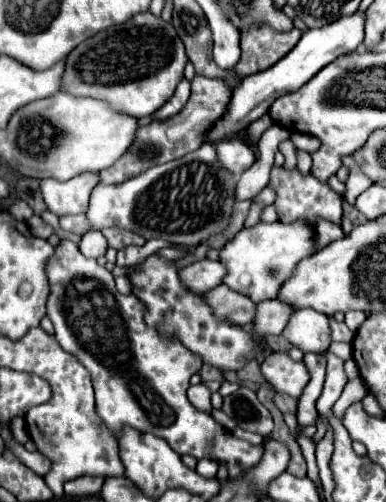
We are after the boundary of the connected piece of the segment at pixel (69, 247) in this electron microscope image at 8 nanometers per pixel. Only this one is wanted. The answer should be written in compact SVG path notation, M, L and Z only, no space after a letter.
M60 240L54 256L50 256L46 264L46 274L50 282L46 316L54 324L54 336L58 344L62 344L66 352L74 354L90 372L96 390L96 414L116 438L120 438L124 426L130 426L138 432L156 434L164 438L180 456L190 454L198 460L210 458L226 464L228 480L232 480L232 476L240 476L244 468L252 468L252 464L260 460L260 452L264 452L262 446L254 446L246 440L236 438L230 430L218 424L210 412L202 412L190 404L186 390L190 386L190 376L202 368L200 356L188 352L188 348L184 348L180 340L164 340L164 336L160 336L156 328L148 328L148 324L144 324L144 304L140 304L140 300L136 300L136 296L132 294L120 294L114 286L114 276L104 266L100 266L92 258L84 258L74 242Z

